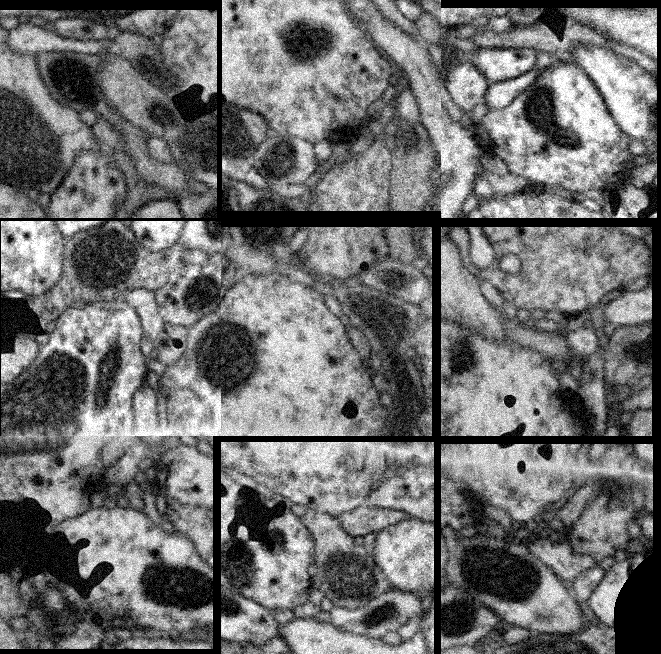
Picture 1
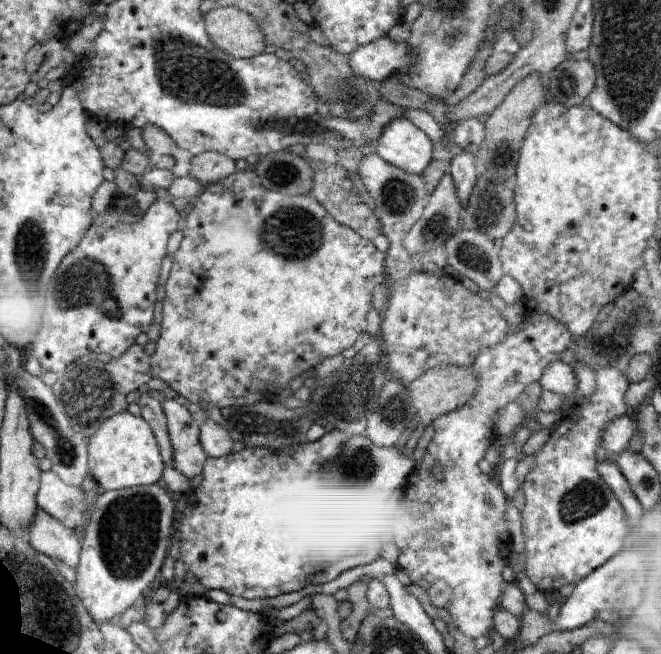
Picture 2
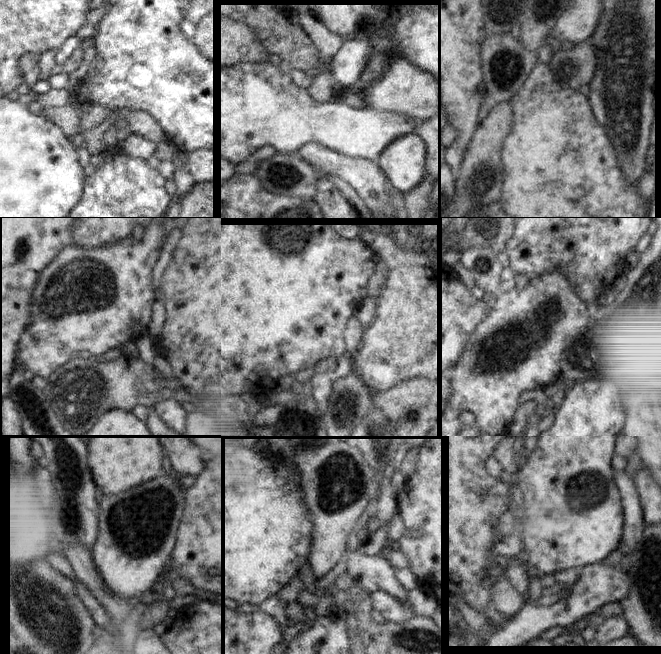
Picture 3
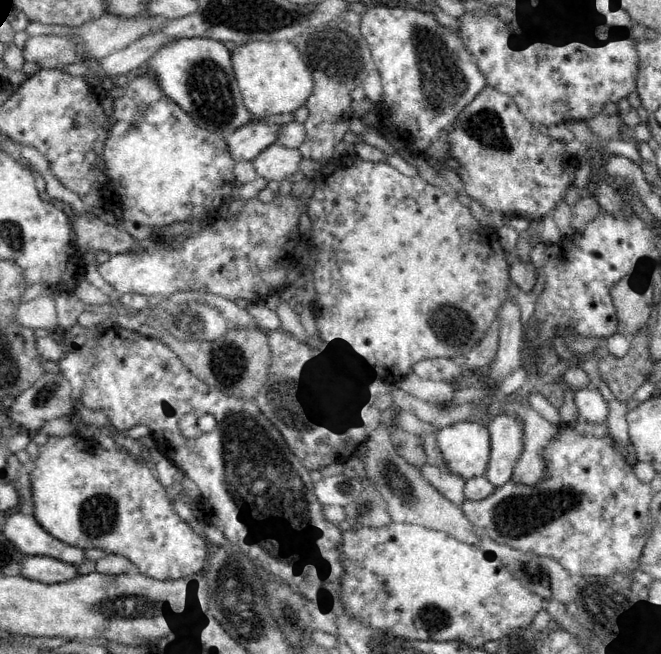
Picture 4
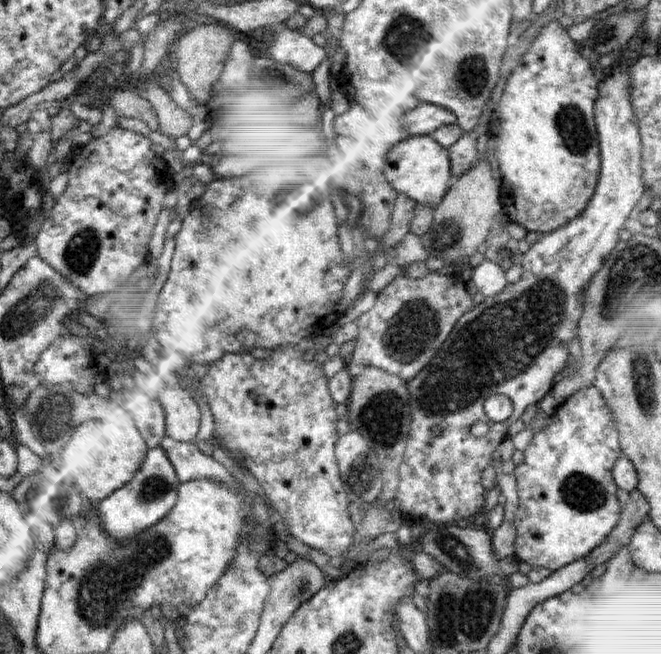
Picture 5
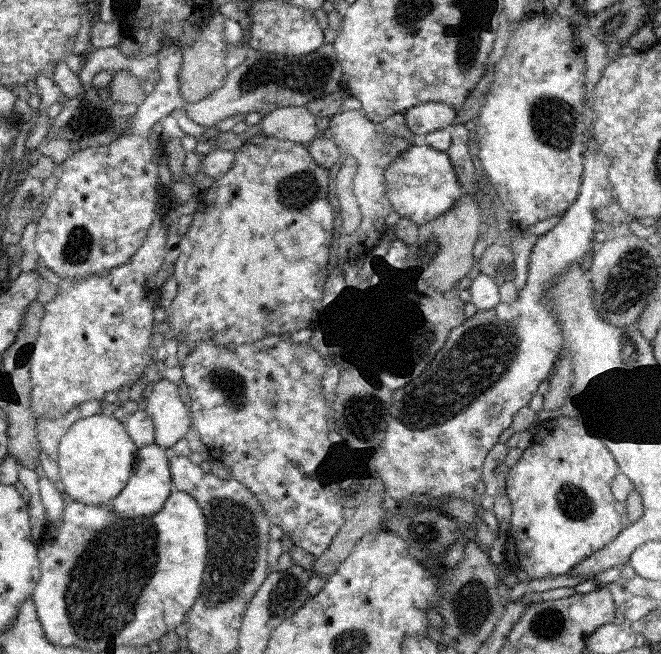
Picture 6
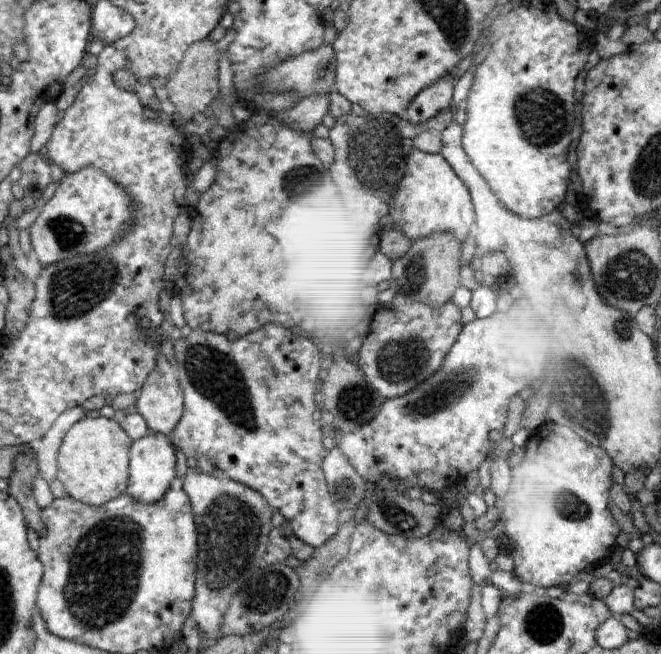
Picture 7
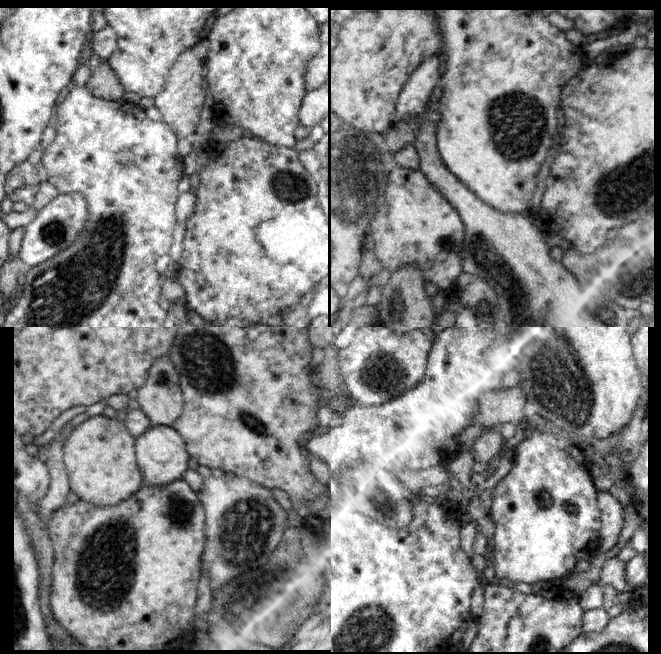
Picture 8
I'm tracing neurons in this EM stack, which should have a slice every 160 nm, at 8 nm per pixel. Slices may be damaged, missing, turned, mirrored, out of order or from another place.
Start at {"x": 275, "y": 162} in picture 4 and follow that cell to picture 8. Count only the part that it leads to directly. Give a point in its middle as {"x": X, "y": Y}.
{"x": 161, "y": 400}

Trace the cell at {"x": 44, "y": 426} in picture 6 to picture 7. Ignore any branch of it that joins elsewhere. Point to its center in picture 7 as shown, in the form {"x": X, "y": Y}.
{"x": 47, "y": 451}

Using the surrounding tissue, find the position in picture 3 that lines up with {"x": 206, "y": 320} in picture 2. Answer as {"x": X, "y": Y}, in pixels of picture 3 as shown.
{"x": 208, "y": 318}

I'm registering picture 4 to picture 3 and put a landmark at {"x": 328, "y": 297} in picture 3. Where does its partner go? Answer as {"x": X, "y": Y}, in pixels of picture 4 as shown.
{"x": 364, "y": 340}

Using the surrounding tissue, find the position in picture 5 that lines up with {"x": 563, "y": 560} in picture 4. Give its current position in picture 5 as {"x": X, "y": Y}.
{"x": 493, "y": 32}

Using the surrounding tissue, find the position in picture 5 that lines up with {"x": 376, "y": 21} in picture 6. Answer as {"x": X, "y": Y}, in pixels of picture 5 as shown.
{"x": 371, "y": 26}

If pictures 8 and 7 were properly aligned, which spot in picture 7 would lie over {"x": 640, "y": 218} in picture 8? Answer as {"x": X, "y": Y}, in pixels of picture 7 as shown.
{"x": 651, "y": 202}

